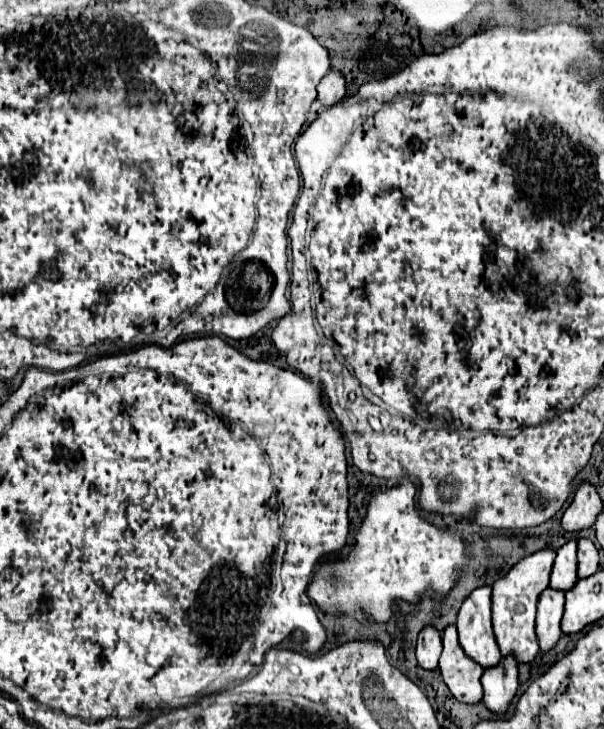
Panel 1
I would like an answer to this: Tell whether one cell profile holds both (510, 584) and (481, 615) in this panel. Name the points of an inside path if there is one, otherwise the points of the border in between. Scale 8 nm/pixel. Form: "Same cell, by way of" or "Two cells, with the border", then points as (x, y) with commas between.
Two cells, with the border (492, 586), (492, 626), (494, 629), (494, 636), (497, 640), (497, 645), (499, 646), (502, 657)

